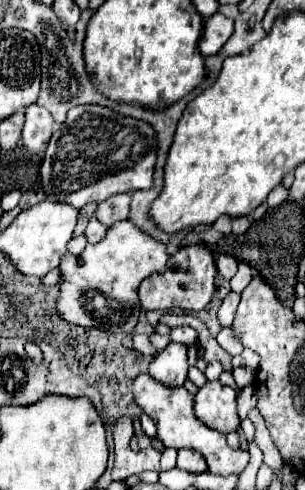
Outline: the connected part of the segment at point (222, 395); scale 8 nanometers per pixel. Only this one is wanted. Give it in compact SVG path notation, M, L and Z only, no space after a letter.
M220 380L206 382L194 396L194 414L220 434L236 432L240 424L236 414L236 390Z

